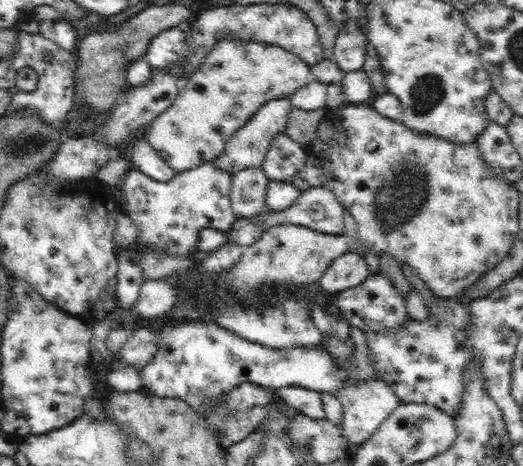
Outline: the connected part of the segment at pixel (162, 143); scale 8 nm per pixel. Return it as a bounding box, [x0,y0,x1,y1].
[143,35,311,172]

